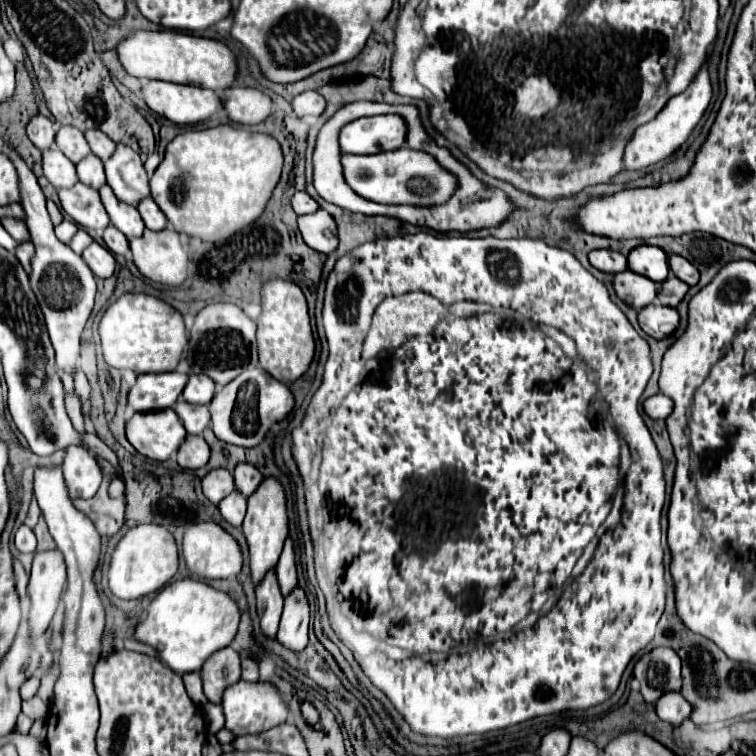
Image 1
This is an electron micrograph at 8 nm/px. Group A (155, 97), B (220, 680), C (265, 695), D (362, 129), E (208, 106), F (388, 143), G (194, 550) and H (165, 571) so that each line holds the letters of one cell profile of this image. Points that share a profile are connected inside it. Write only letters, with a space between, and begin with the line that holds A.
A E
B
C
D F
G
H

